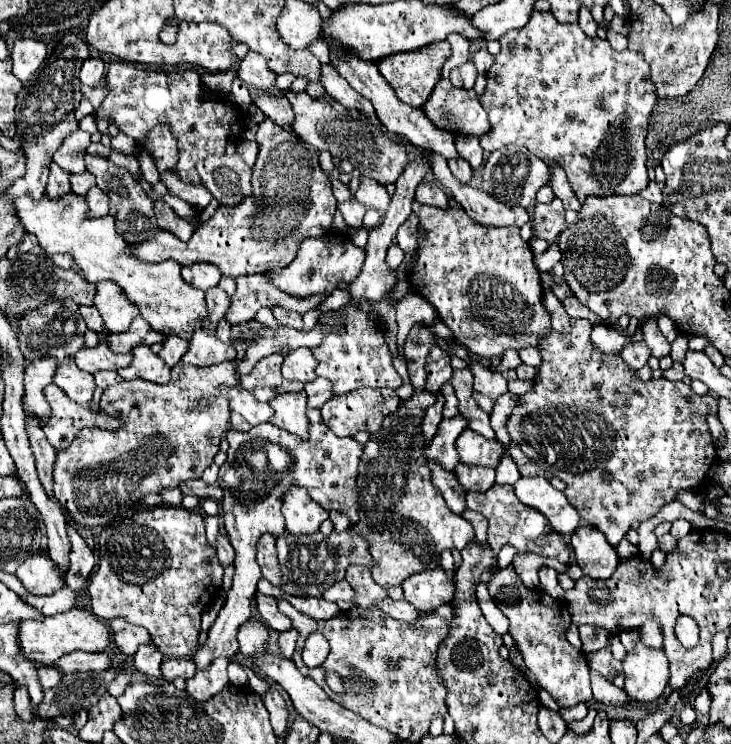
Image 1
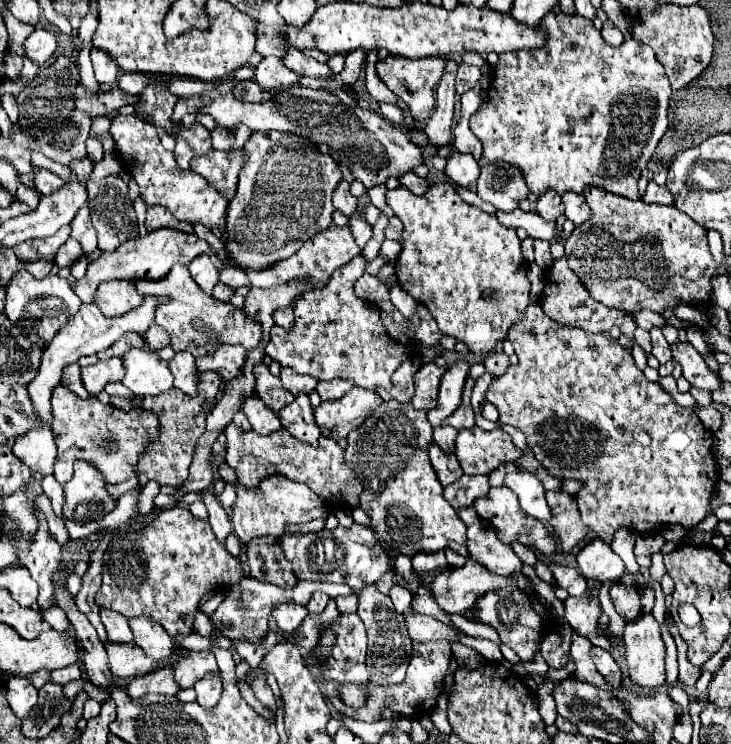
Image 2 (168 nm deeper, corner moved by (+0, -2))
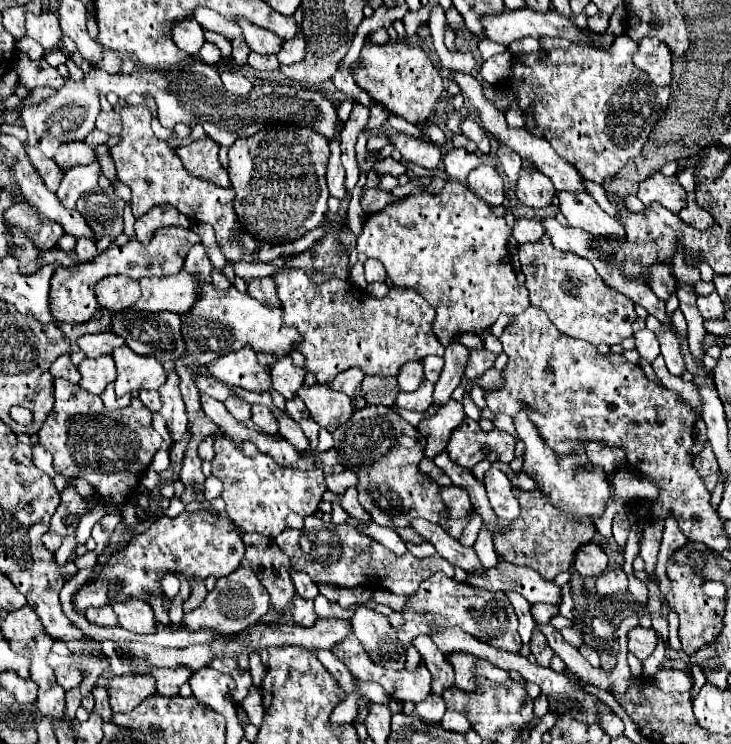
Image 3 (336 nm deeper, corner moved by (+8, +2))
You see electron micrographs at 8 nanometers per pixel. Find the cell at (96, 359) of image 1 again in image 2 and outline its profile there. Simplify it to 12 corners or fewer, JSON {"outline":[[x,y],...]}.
{"outline":[[118,357],[82,369],[90,395],[110,381],[122,381],[124,367]]}

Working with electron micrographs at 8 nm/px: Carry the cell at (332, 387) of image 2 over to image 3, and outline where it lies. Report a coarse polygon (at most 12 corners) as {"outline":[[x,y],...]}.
{"outline":[[360,369],[336,375],[330,389],[342,391],[354,399],[364,373]]}

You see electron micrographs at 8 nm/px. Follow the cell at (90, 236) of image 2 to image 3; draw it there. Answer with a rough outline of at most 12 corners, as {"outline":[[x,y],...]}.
{"outline":[[76,239],[76,257],[80,263],[96,257],[94,239]]}

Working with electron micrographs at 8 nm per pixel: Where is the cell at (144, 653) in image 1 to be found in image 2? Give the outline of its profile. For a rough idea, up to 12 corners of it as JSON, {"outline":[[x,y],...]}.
{"outline":[[150,617],[128,619],[134,643],[154,659],[172,649],[168,631]]}

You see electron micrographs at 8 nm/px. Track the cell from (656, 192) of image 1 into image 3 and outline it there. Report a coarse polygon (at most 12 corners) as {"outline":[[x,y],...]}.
{"outline":[[654,173],[640,183],[644,205],[658,201],[672,213],[686,205],[676,177]]}

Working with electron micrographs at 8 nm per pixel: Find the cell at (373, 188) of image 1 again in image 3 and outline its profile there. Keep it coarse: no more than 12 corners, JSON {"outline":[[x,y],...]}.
{"outline":[[464,183],[414,189],[364,221],[356,251],[484,335],[530,305],[512,229]]}

